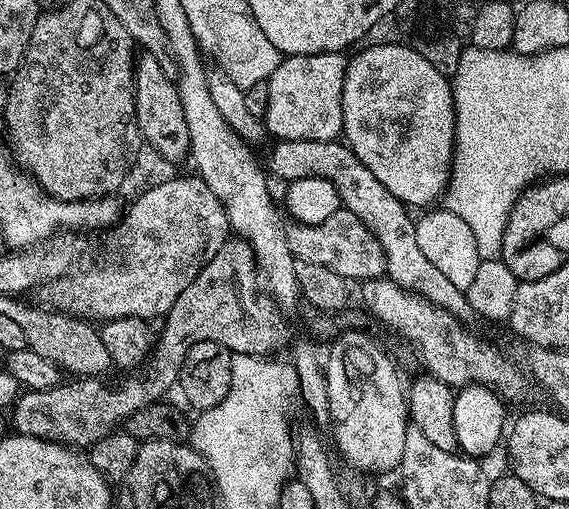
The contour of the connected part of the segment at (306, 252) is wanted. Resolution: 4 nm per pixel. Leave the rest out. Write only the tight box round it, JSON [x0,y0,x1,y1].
[286,208,386,280]

